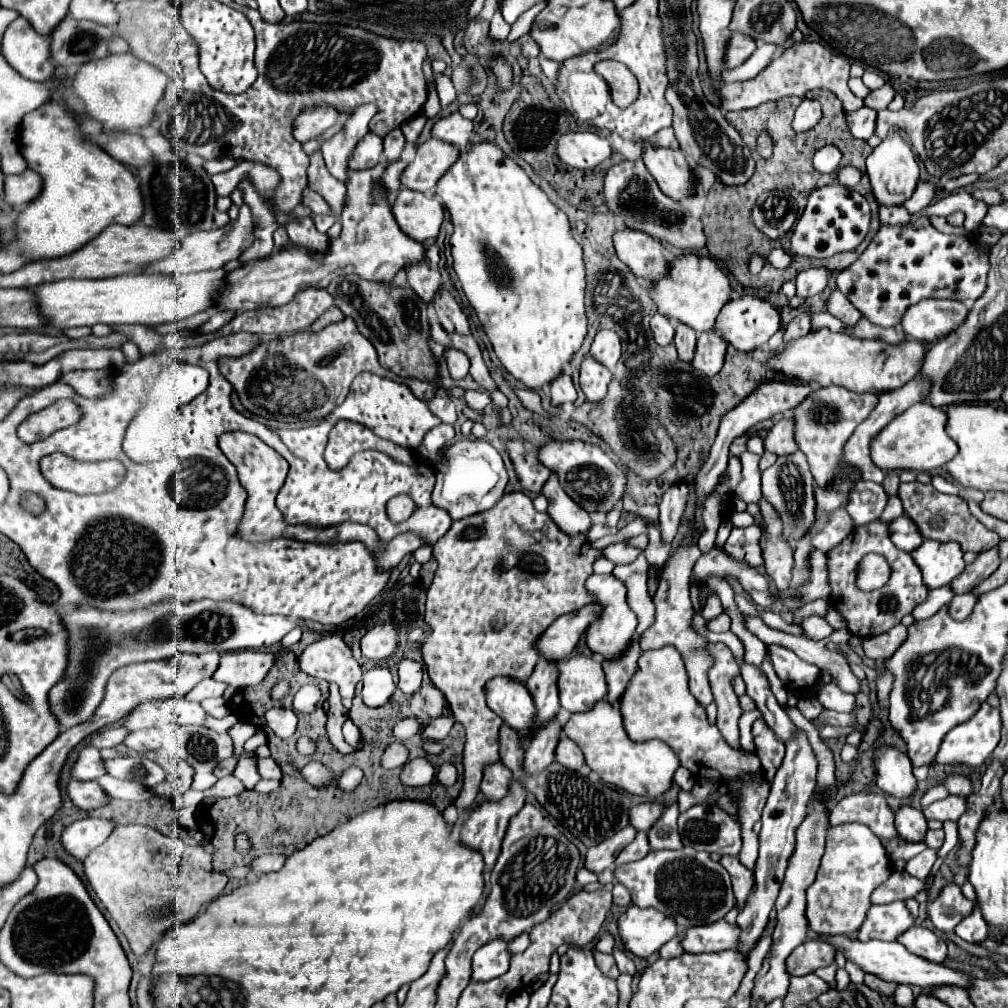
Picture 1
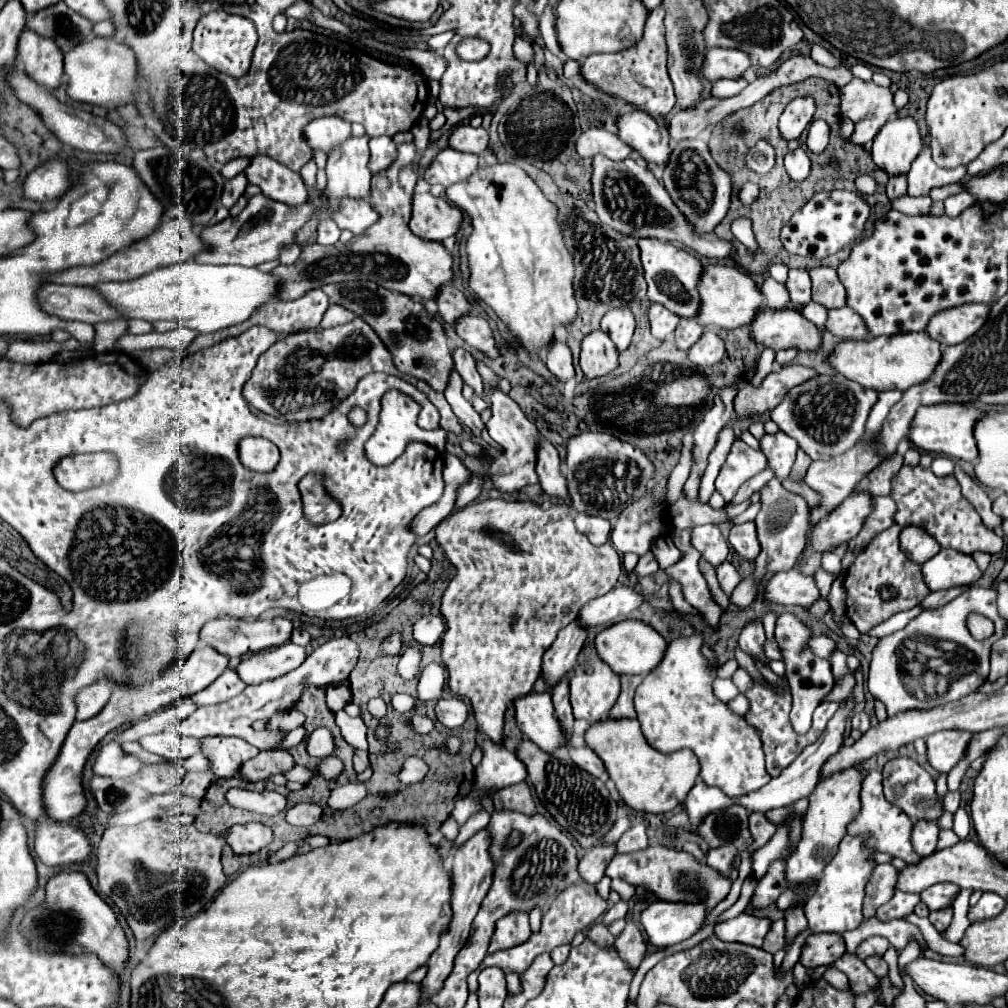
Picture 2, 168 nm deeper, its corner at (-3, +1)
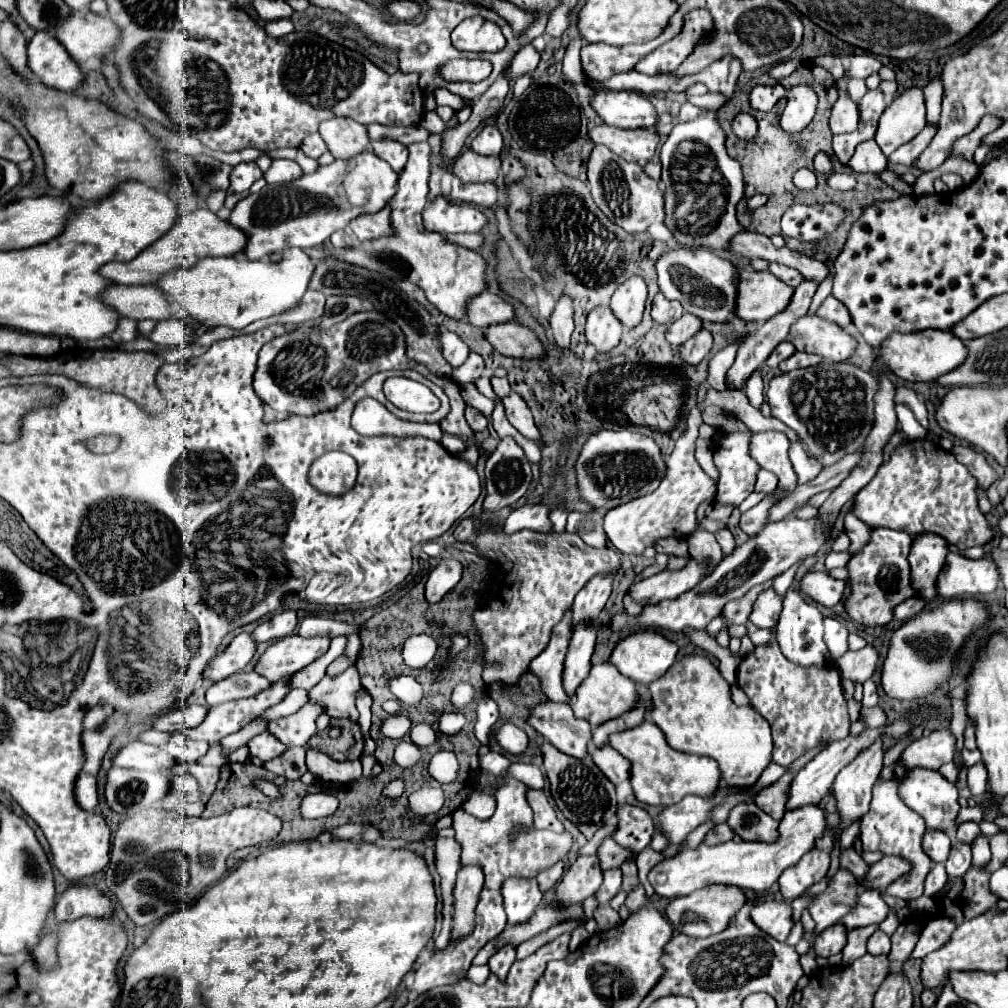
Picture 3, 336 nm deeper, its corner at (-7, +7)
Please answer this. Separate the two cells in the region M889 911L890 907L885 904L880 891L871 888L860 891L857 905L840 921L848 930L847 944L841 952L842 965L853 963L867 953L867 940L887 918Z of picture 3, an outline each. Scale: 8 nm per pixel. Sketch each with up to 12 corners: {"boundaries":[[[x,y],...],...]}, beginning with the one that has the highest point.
{"boundaries":[[[860,891],[842,918],[848,931],[879,925],[890,907],[880,891]],[[869,925],[848,931],[842,965],[867,953],[867,940],[878,929]]]}

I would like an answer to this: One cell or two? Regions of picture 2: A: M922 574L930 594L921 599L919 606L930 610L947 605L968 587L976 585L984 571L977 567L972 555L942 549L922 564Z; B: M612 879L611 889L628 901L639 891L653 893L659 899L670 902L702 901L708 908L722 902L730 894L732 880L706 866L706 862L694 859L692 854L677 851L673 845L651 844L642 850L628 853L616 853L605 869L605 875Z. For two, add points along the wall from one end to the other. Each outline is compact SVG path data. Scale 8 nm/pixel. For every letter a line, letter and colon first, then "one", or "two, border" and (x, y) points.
A: two, border (967, 587), (963, 585), (930, 592)
B: two, border (612, 879), (620, 877), (632, 883), (639, 890)

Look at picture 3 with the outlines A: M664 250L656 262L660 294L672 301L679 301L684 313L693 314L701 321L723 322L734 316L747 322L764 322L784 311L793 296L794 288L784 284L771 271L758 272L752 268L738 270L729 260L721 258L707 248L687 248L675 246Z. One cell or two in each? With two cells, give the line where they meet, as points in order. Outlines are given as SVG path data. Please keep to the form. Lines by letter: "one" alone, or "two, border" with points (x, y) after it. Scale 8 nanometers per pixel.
A: two, border (738, 270), (735, 285), (734, 314)

